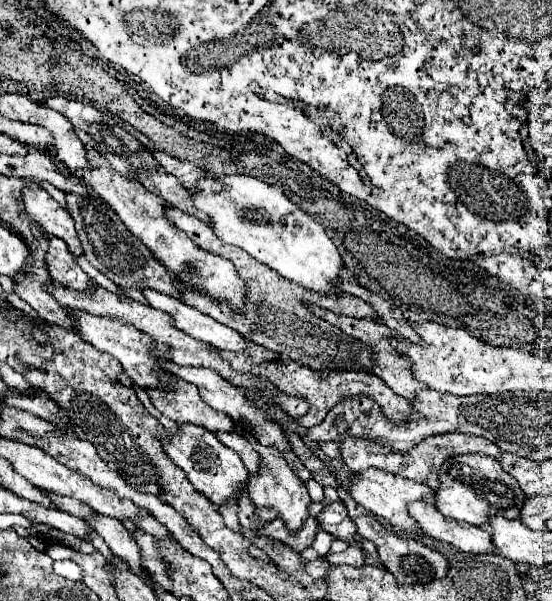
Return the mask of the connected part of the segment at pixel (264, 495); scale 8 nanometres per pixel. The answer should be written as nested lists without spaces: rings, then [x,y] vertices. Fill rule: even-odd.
[[[243,429],[243,435],[255,445],[255,449],[259,451],[259,455],[263,457],[263,463],[265,463],[265,467],[261,467],[259,473],[255,473],[255,475],[249,477],[249,497],[251,497],[253,505],[257,509],[275,509],[279,513],[279,519],[285,523],[287,533],[289,535],[299,533],[301,527],[303,527],[303,523],[305,523],[305,519],[309,517],[309,505],[313,503],[311,497],[309,497],[309,493],[307,493],[305,483],[291,471],[291,467],[287,465],[285,457],[277,449],[259,445],[251,437],[251,433],[247,429]]]

